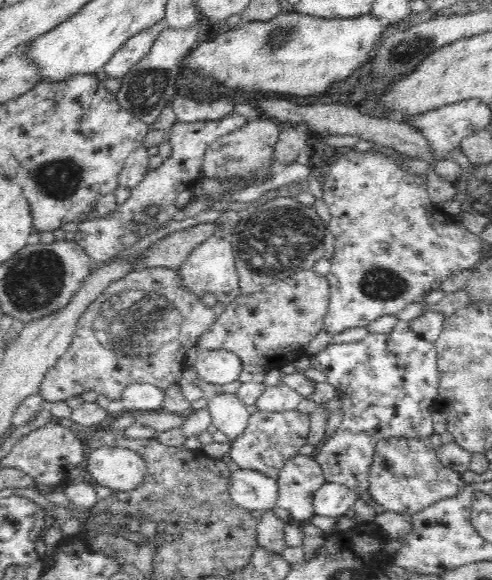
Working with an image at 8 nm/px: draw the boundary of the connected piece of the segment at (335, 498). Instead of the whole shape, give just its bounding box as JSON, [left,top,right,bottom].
[313,482,359,518]

